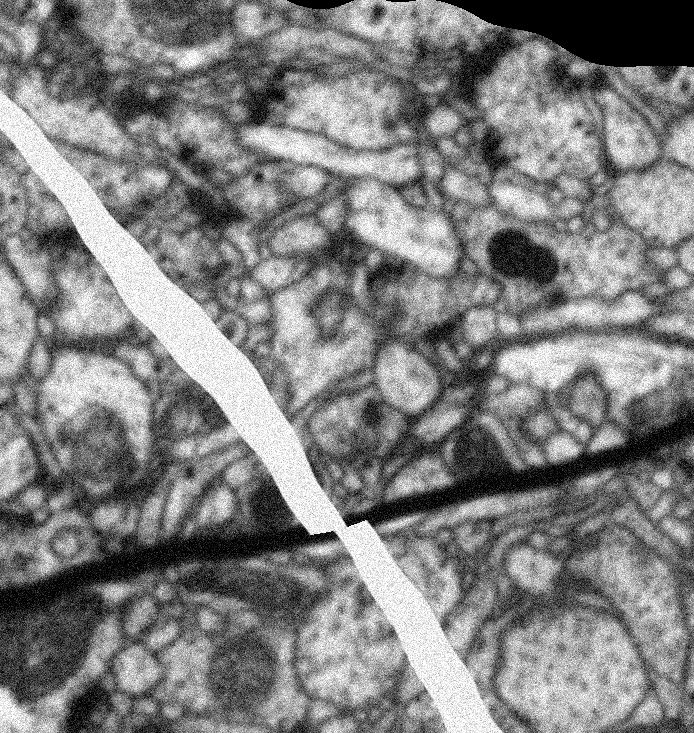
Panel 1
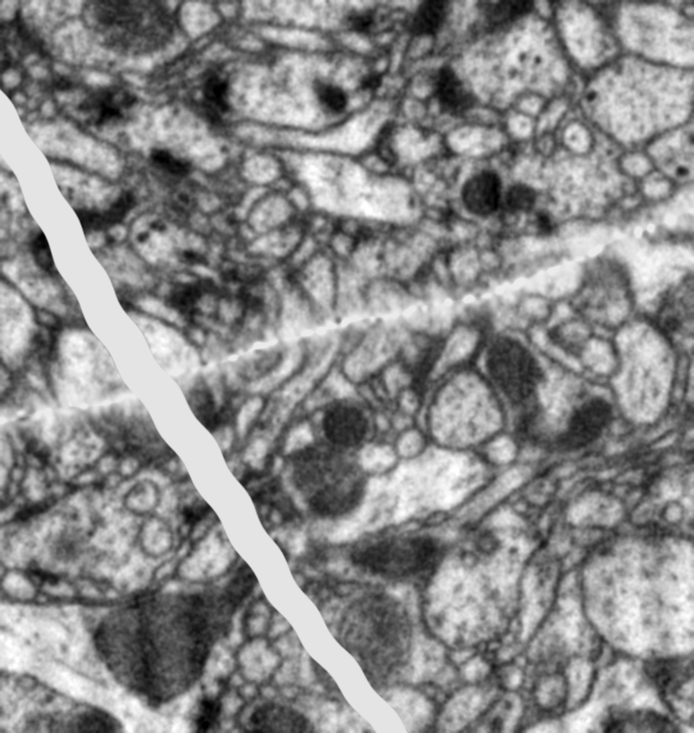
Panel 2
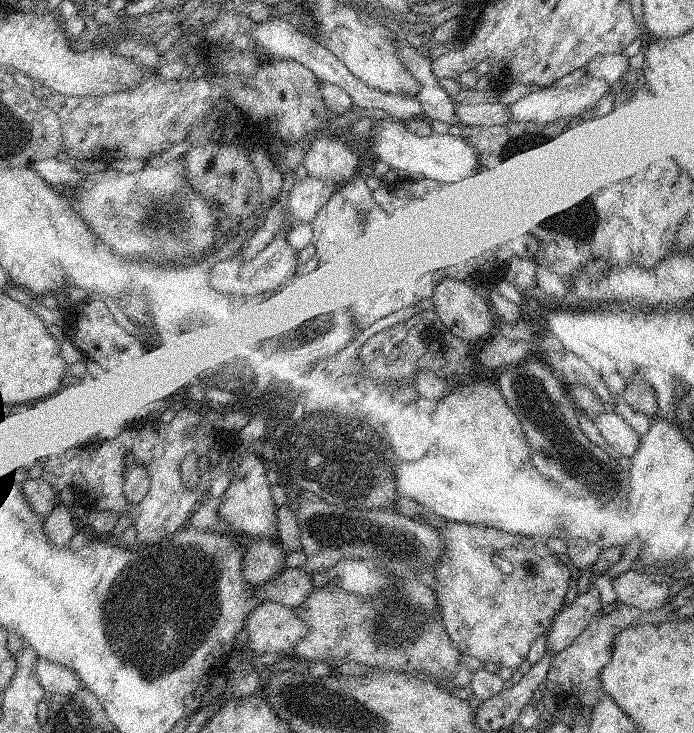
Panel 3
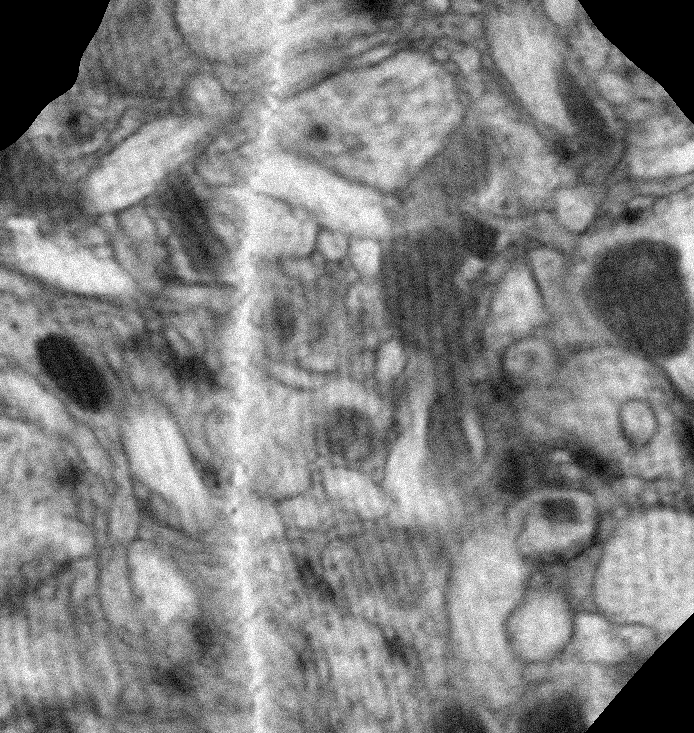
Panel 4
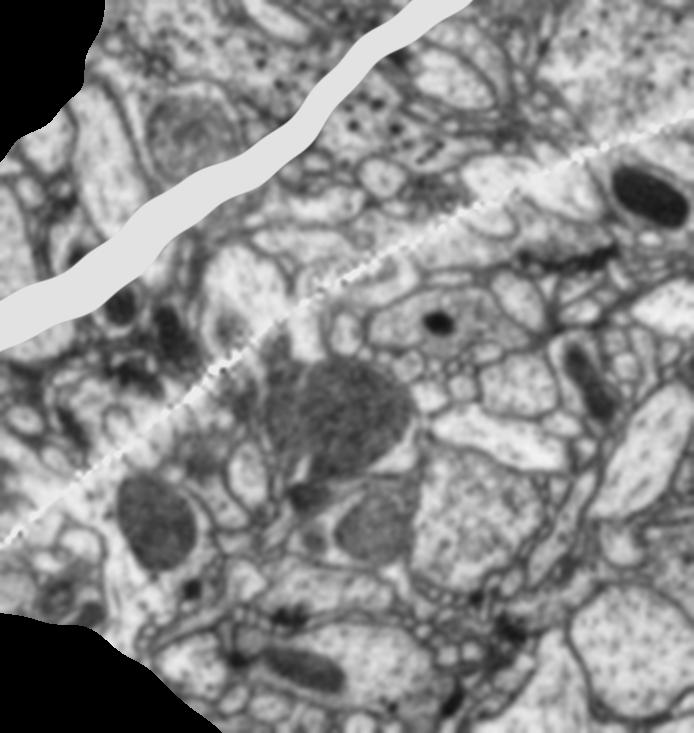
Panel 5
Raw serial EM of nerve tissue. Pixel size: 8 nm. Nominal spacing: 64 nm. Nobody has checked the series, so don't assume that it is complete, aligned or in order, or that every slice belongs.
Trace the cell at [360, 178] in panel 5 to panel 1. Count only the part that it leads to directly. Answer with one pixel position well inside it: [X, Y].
[305, 237]

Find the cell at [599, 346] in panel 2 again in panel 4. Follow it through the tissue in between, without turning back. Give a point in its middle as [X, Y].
[140, 226]

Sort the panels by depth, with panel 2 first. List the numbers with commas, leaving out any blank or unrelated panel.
2, 1, 3, 4, 5

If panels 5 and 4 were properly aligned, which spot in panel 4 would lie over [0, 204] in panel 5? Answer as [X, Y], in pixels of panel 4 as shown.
[611, 595]

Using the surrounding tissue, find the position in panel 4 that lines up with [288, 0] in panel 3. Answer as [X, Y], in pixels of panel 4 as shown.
[222, 668]

